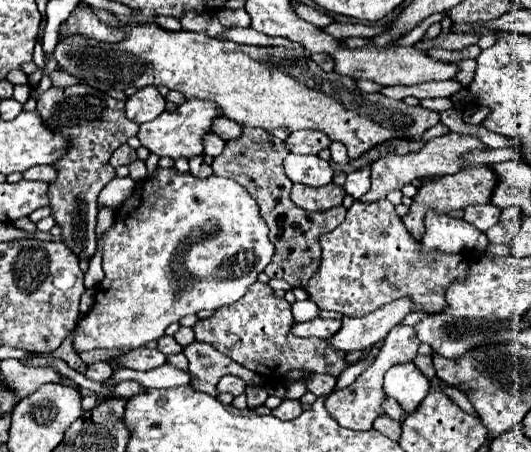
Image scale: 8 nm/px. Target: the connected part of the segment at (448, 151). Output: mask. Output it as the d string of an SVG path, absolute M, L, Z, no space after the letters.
M446 134L442 138L434 138L428 140L418 152L410 152L410 154L388 154L384 158L378 158L372 164L372 188L360 198L360 202L376 202L380 198L386 198L388 192L392 190L402 190L406 184L418 180L418 178L426 178L426 176L444 176L444 174L456 174L464 162L460 160L462 154L466 154L468 150L474 148L486 148L478 138L474 136L464 136L464 134Z

